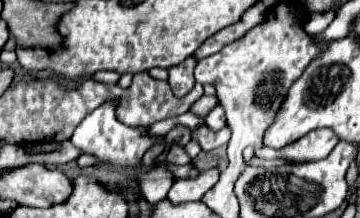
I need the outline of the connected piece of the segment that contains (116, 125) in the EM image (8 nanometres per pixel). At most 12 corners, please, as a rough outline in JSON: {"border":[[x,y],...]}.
{"border":[[114,102],[88,114],[70,142],[104,164],[136,168],[158,138],[128,128]]}

